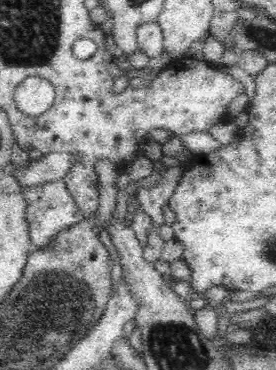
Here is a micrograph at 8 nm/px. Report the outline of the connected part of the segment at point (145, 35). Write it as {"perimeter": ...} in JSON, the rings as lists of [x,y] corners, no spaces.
{"perimeter":[[[158,22],[140,25],[136,31],[136,40],[138,40],[140,51],[146,53],[148,58],[150,58],[150,64],[144,69],[132,69],[129,75],[138,77],[144,71],[162,72],[168,61],[162,53],[164,50],[164,36],[162,35],[162,28],[158,25]]]}

